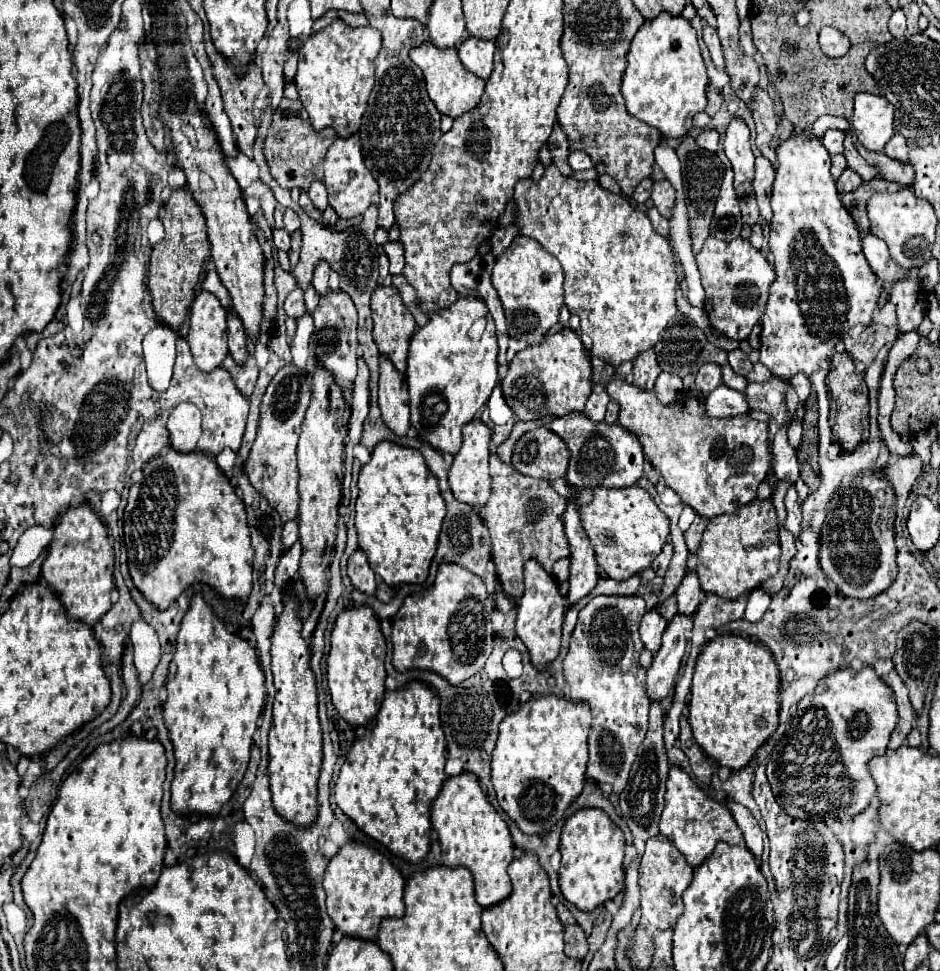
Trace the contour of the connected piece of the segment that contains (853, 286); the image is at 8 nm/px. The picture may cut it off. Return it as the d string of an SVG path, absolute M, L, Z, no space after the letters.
M794 130L792 136L776 148L776 158L778 166L770 200L774 210L770 222L770 250L774 252L776 280L770 286L770 298L760 318L760 364L774 372L774 376L790 380L798 372L806 376L818 372L820 364L833 353L838 342L838 324L842 320L872 320L880 296L880 282L862 254L858 226L840 202L836 182L830 176L830 154L822 138Z

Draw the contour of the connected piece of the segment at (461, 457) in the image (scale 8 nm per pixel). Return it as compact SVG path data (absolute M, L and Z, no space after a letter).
M472 420L462 428L462 446L454 456L454 462L448 472L448 482L454 492L454 498L472 506L484 506L490 498L490 474L488 474L488 456L490 456L490 428L482 420Z

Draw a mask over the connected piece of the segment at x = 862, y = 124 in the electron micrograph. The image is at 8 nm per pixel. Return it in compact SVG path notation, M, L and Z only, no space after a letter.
M856 94L850 126L866 150L880 152L894 136L894 108L884 96Z

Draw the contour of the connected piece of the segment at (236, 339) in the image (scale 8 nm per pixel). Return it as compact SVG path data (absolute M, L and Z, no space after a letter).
M226 308L226 322L228 322L228 346L230 346L230 354L232 358L242 364L248 356L246 352L246 336L244 336L244 326L242 320L238 318L238 314L232 308Z

